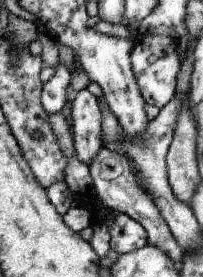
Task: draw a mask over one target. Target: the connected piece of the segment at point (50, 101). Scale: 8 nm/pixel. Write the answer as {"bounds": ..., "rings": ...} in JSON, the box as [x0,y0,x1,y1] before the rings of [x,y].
{"bounds":[42,64,73,113],"rings":[[[60,64],[50,81],[44,84],[42,101],[45,108],[51,113],[60,113],[65,110],[69,102],[69,90],[71,90],[73,72],[69,66]]]}

